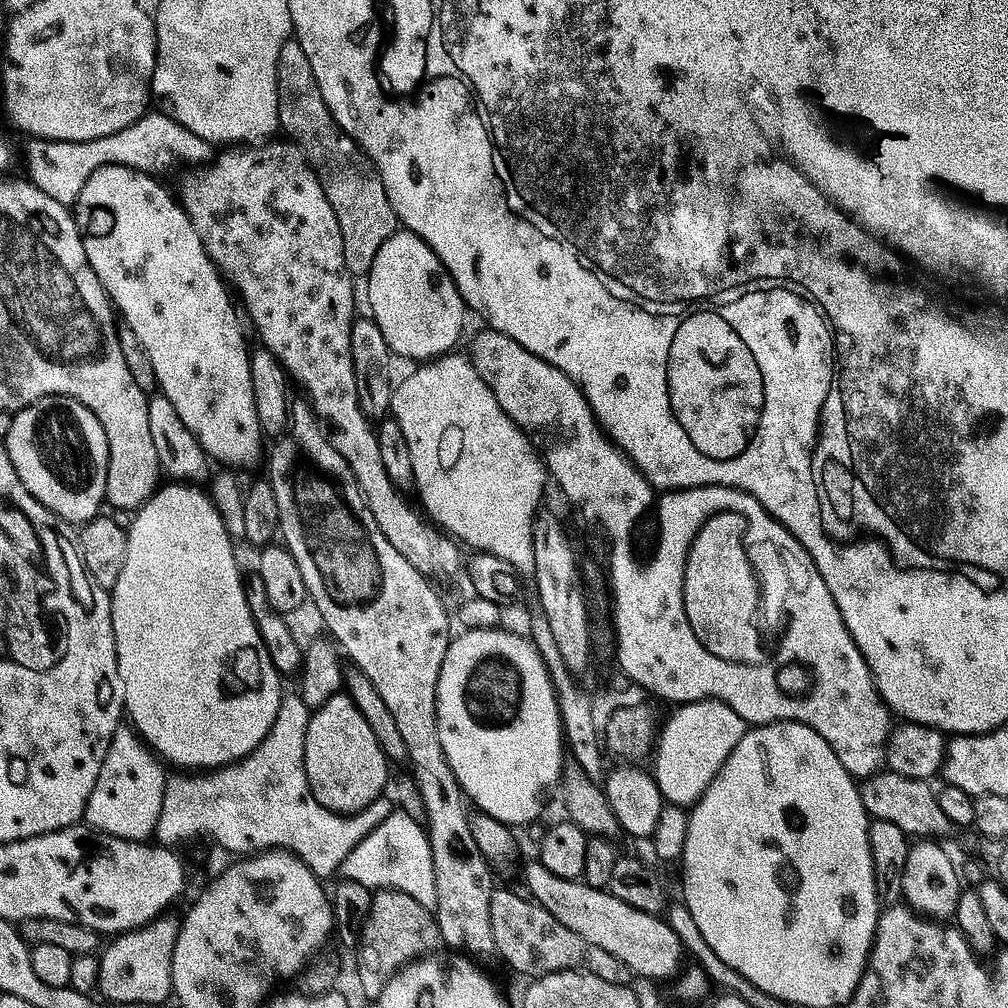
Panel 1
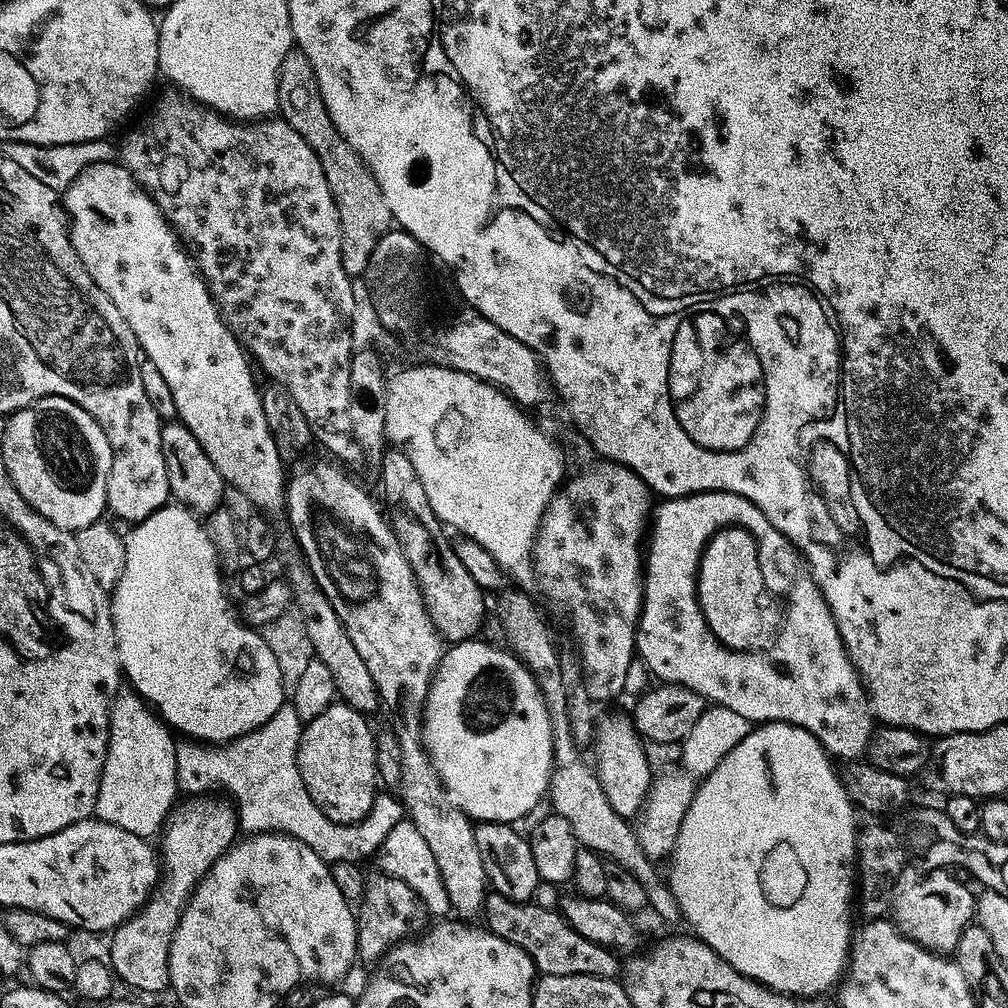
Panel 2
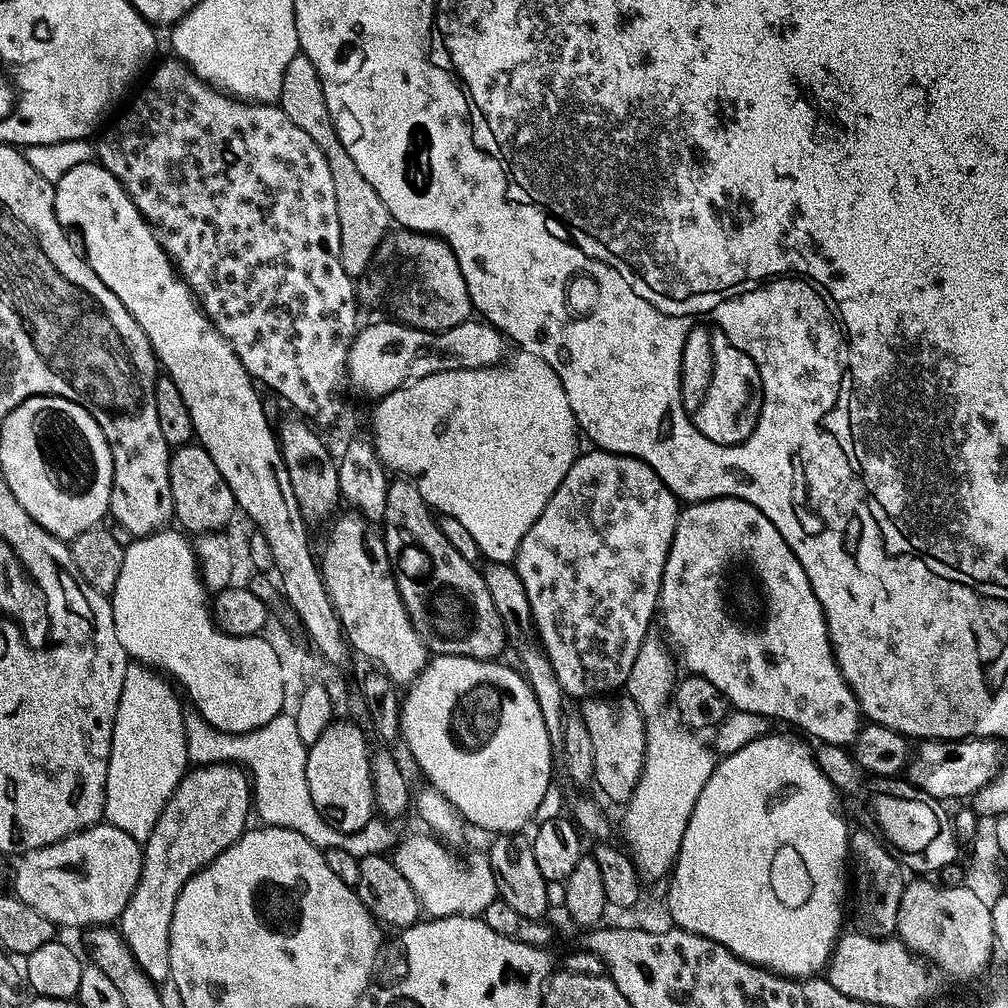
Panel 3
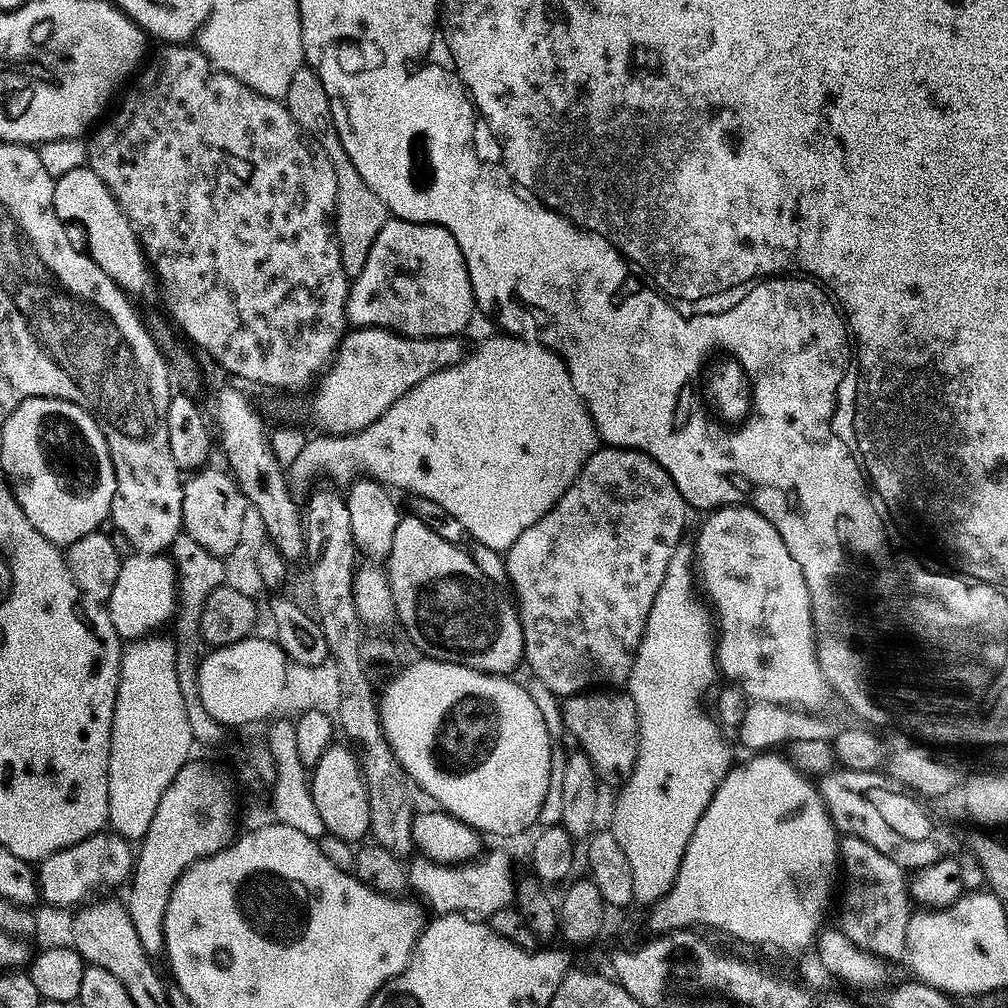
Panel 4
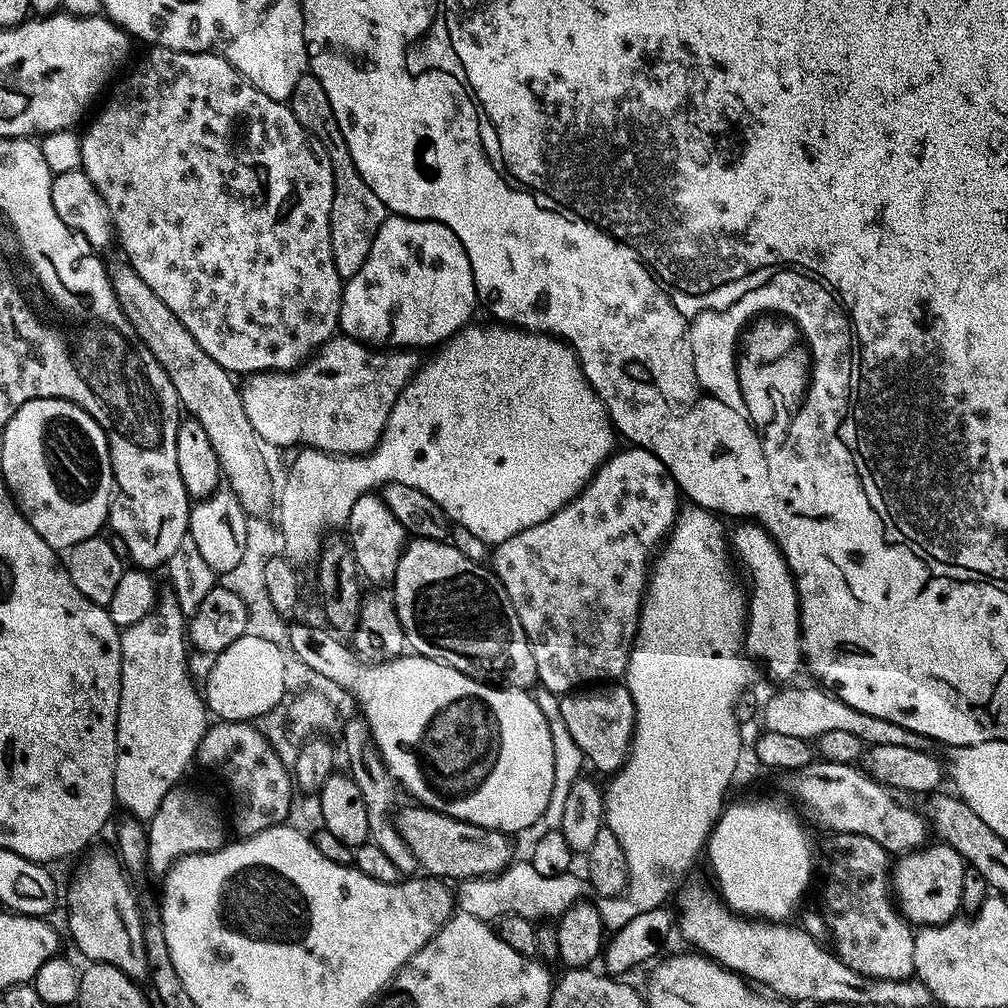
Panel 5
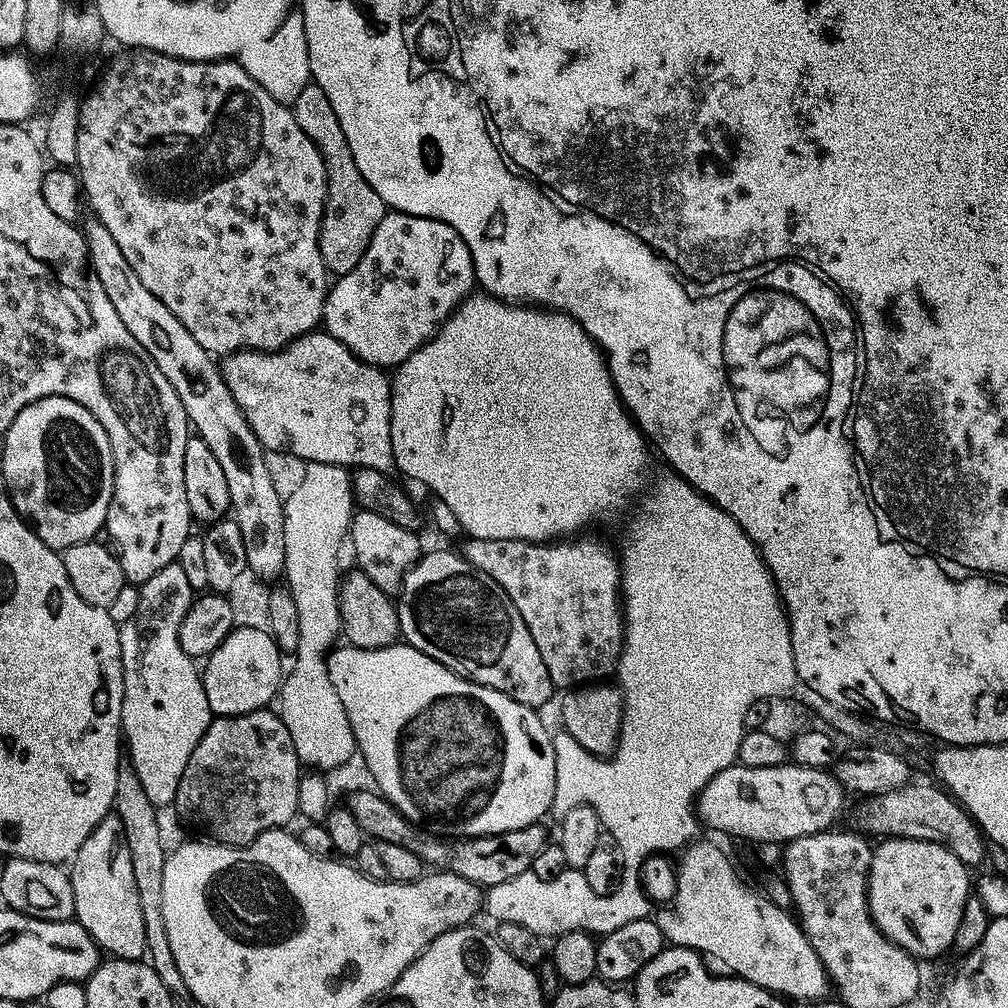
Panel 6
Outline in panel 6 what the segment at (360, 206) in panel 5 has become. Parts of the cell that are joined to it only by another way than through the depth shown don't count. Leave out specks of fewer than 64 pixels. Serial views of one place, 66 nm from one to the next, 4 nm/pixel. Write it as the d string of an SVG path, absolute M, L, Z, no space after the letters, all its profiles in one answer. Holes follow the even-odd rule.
M314 82L298 94L294 105L296 121L302 130L306 130L306 138L320 148L328 171L328 205L324 211L324 221L320 231L320 253L326 262L329 273L339 278L358 270L358 262L366 258L366 250L370 250L370 242L374 242L374 234L378 226L382 226L390 209L384 199L362 178L362 170L358 170L358 162L354 162L354 154L350 150L350 142L346 142L346 130L342 130L342 122L338 122L338 114L334 114L334 106L330 106L330 98L326 98L326 90L322 90Z

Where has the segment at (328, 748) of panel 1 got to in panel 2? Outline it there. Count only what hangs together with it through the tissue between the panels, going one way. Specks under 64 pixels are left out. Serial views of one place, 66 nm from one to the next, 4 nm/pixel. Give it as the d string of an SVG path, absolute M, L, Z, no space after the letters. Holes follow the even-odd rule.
M337 702L330 706L330 710L326 710L326 714L322 714L318 718L312 720L304 730L304 742L300 745L300 769L302 770L302 778L306 782L306 790L310 794L310 798L318 806L318 810L322 810L322 814L326 814L326 818L330 818L330 822L335 824L361 824L370 814L370 810L376 804L378 789L376 783L380 780L380 760L376 757L376 736L372 733L369 717L363 712L354 710L343 702Z

